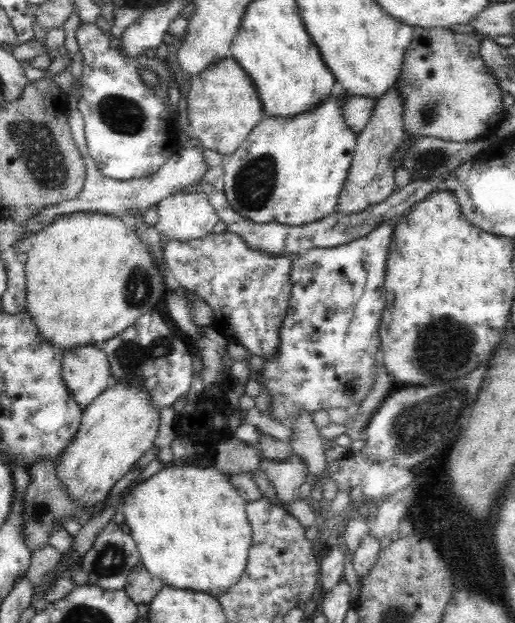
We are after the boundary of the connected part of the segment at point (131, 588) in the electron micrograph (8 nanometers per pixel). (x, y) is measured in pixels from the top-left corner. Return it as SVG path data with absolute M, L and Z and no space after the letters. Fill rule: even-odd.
M140 563L130 570L123 589L137 604L148 604L164 585L160 578L154 577Z

